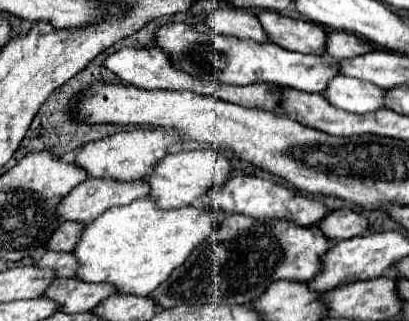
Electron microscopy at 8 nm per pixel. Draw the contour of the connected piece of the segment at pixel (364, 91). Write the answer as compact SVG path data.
M335 75L323 91L323 97L333 107L349 113L371 113L385 107L385 89L345 75Z

